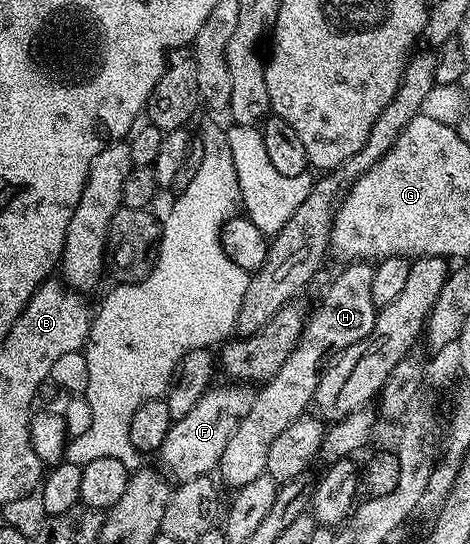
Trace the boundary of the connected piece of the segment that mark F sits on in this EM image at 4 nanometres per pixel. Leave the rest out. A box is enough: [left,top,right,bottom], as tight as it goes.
[159,384,255,483]

